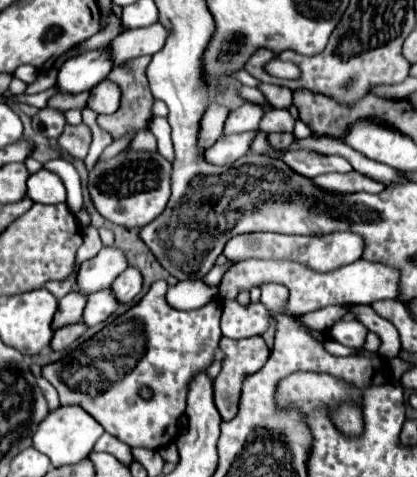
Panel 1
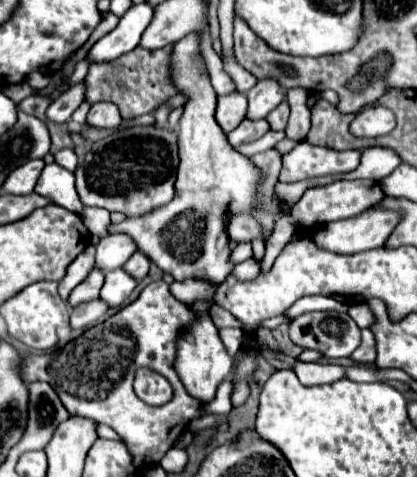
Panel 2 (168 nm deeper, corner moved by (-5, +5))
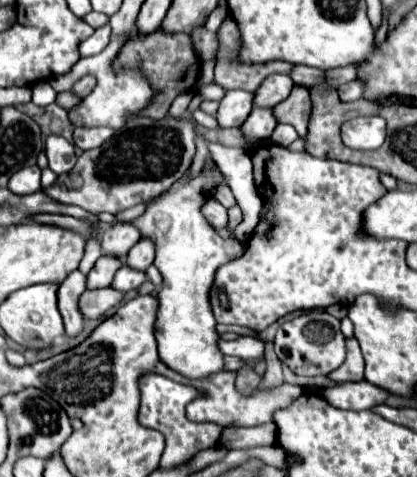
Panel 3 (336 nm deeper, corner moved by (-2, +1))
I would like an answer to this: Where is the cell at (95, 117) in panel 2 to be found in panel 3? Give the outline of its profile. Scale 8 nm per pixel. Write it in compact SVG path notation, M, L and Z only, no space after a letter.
M76 127L74 131L74 143L82 149L82 151L88 151L92 147L100 147L104 141L108 141L110 137L114 135L114 129L110 127L94 127L94 129L88 129L88 127Z

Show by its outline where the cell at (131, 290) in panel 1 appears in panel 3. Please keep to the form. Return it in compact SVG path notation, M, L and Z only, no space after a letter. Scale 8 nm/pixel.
M142 237L130 251L126 257L126 265L138 269L138 271L146 271L150 265L154 263L154 243L148 237Z

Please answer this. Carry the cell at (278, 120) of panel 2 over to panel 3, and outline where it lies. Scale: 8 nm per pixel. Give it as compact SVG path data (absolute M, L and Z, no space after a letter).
M294 85L288 99L278 103L274 107L274 115L280 123L292 125L298 135L304 139L306 137L306 127L308 127L308 117L310 117L310 95L306 85Z

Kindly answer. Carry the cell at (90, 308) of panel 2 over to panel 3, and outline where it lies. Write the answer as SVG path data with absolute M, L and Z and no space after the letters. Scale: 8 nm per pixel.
M104 287L104 289L86 289L80 297L80 311L84 313L86 319L98 319L102 317L108 309L118 305L122 301L124 293L116 291L114 287Z

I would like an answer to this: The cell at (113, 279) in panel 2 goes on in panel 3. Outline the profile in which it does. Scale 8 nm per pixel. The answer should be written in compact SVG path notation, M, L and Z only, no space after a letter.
M122 265L116 275L114 275L114 281L112 281L112 287L126 293L130 289L138 289L142 283L146 281L146 275L142 271L136 271L128 265Z

